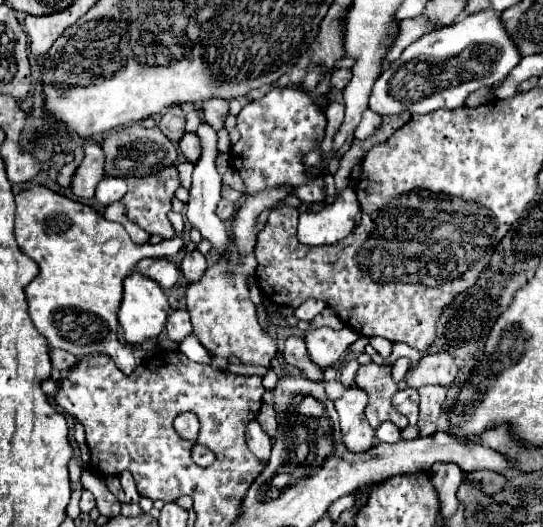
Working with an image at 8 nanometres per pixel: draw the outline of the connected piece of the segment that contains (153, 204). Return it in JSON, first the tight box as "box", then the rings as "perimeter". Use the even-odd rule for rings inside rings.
{"box":[121,166,181,240],"perimeter":[[[169,166],[161,170],[161,174],[155,176],[145,176],[145,178],[127,178],[129,190],[121,198],[121,204],[127,208],[127,220],[135,222],[139,228],[143,228],[149,234],[157,234],[163,240],[169,240],[175,236],[175,228],[169,222],[167,214],[171,212],[171,200],[175,196],[175,190],[181,186],[179,182],[179,172],[175,166]]]}

